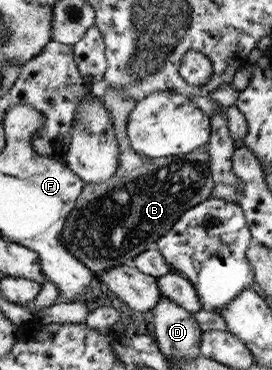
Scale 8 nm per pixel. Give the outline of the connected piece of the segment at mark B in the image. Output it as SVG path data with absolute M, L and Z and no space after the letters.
M109 86L101 99L114 123L121 166L114 178L106 183L85 183L71 216L67 216L62 228L62 244L96 275L108 268L131 263L136 256L153 247L186 211L211 196L215 183L207 146L196 148L187 155L163 159L139 155L126 133L130 112L138 102Z

